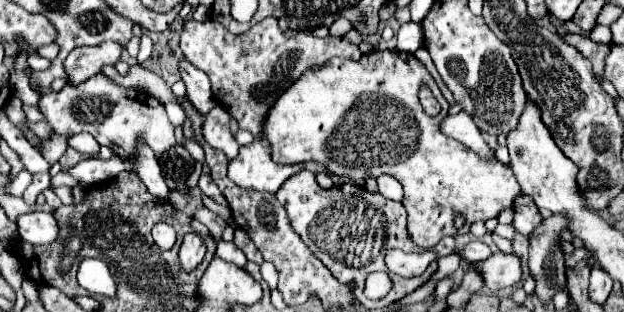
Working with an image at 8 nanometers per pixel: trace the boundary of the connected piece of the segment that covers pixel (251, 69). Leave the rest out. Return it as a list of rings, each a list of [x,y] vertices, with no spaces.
[[[207,18],[205,22],[189,20],[181,32],[181,52],[193,66],[209,76],[215,102],[237,120],[241,130],[251,132],[255,138],[263,136],[267,110],[271,110],[279,94],[283,94],[283,90],[287,90],[287,86],[291,86],[305,70],[323,66],[333,56],[349,60],[361,58],[359,48],[345,38],[315,38],[311,34],[285,38],[275,18],[267,18],[255,24],[241,36],[231,34],[213,18]]]

